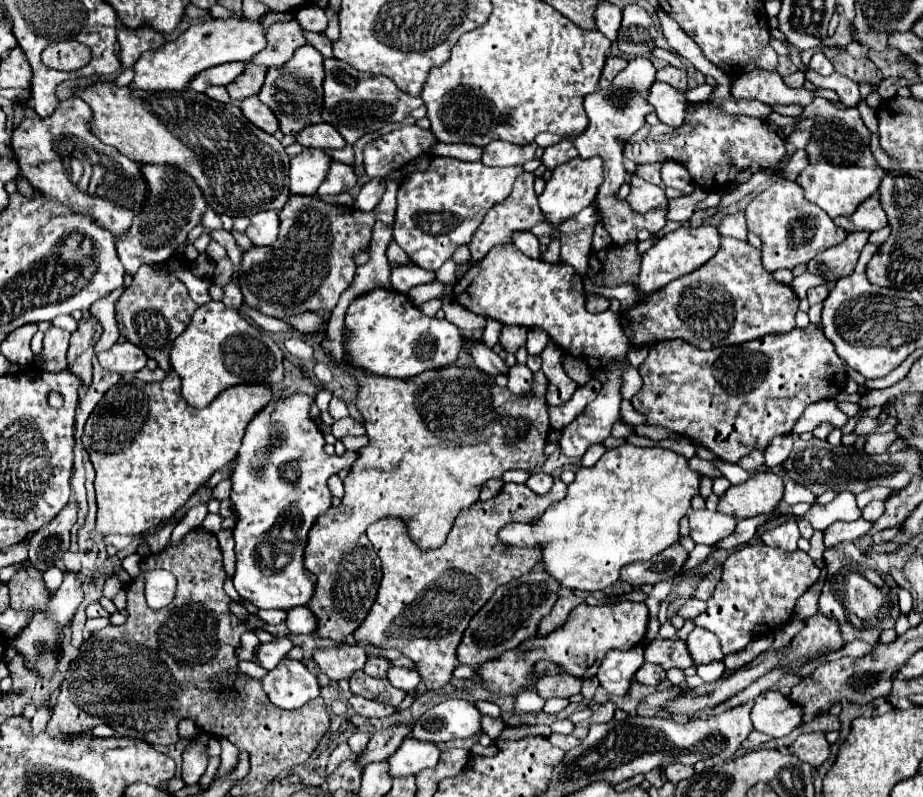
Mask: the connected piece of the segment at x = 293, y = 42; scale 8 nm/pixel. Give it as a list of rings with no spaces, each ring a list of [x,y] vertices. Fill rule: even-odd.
[[[295,19],[277,21],[267,27],[267,47],[253,57],[255,63],[265,67],[285,65],[299,45],[305,45],[303,31]]]

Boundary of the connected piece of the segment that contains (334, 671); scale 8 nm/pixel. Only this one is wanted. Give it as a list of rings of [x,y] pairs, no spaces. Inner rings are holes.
[[[337,645],[331,649],[315,649],[313,659],[317,661],[319,669],[331,679],[349,679],[351,673],[363,669],[365,665],[365,649],[361,645]]]

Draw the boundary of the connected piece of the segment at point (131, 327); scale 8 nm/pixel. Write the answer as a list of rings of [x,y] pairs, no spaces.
[[[163,263],[143,265],[135,273],[133,285],[115,303],[119,333],[127,341],[139,345],[147,353],[147,357],[151,357],[159,363],[159,367],[163,371],[171,369],[169,367],[171,341],[175,341],[175,337],[179,337],[187,329],[195,309],[197,309],[197,305],[189,297],[187,287],[173,273],[169,273],[167,265],[163,265]]]

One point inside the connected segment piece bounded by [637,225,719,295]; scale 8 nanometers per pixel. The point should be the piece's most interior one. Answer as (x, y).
(679, 252)

